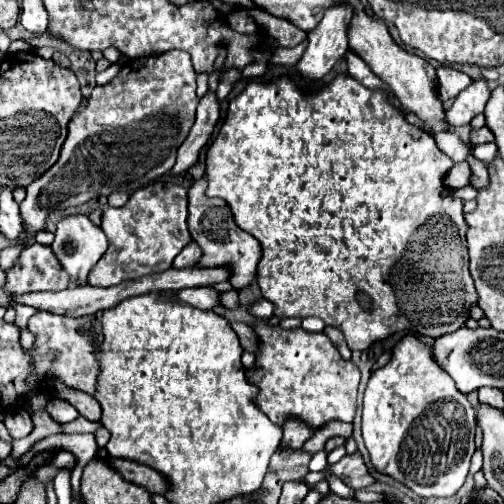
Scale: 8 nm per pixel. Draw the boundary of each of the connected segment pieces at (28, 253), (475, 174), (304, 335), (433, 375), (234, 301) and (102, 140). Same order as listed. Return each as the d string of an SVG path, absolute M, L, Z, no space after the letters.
M36 242L20 254L18 264L8 270L6 276L6 288L10 288L10 292L56 292L70 286L70 276L64 272L50 246Z
M472 153L468 156L467 161L472 170L472 176L470 179L471 185L476 189L486 187L489 184L489 174L487 168L482 162L476 160Z
M256 322L254 332L258 336L256 364L248 368L246 374L248 380L260 388L254 404L268 414L274 424L284 426L286 420L296 418L306 422L308 428L318 430L332 420L352 422L360 370L352 362L342 360L324 332L312 334L304 328L284 330L268 322Z
M414 336L402 338L394 346L390 362L376 370L368 380L362 408L362 438L368 448L370 462L374 464L376 472L396 478L418 496L446 498L460 490L470 470L470 458L476 450L474 428L476 412L472 404L462 392L458 392L458 388L452 384L452 378L432 360L432 356L428 356L428 346L424 346Z
M236 290L220 292L218 302L220 302L220 306L224 306L224 308L228 308L228 310L234 310L234 308L238 308L238 292L236 292Z
M164 52L160 56L148 56L140 60L126 60L116 78L104 86L96 86L88 98L84 110L80 110L68 124L68 138L60 152L60 160L40 178L26 188L26 200L20 204L20 212L26 224L26 236L34 238L42 230L46 218L54 210L72 208L88 202L90 198L108 196L112 192L136 192L144 184L160 178L172 170L176 150L188 136L196 116L196 72L190 64L188 52Z

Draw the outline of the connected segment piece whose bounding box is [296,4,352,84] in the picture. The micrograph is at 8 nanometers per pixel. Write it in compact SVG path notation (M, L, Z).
M336 4L326 10L320 24L308 32L308 46L296 64L298 74L308 82L322 80L332 66L348 52L348 20L352 8Z

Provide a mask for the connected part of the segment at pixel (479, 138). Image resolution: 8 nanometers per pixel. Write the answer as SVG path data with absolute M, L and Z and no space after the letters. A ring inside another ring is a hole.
M482 126L478 130L470 132L470 144L478 146L478 144L486 144L486 142L494 142L494 134L490 132L488 126Z

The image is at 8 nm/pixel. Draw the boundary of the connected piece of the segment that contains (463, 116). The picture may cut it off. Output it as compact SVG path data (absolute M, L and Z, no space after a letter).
M484 78L474 80L466 90L462 90L452 108L444 114L444 122L450 126L462 126L462 124L470 124L470 120L484 112L484 106L490 98L490 88L486 84Z

